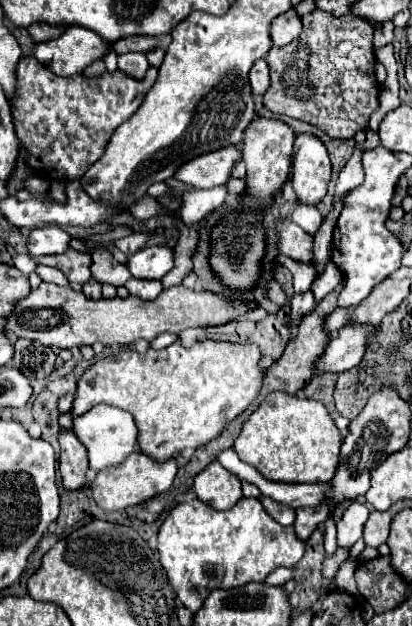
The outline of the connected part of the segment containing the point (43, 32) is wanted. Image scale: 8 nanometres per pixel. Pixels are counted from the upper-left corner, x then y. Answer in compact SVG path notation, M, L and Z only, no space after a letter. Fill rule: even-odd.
M38 22L38 24L28 26L26 30L28 30L30 38L38 44L38 42L48 42L48 40L58 38L58 36L64 32L64 26L58 26L58 28L56 28L56 26L48 26L48 24L44 24L44 22Z

